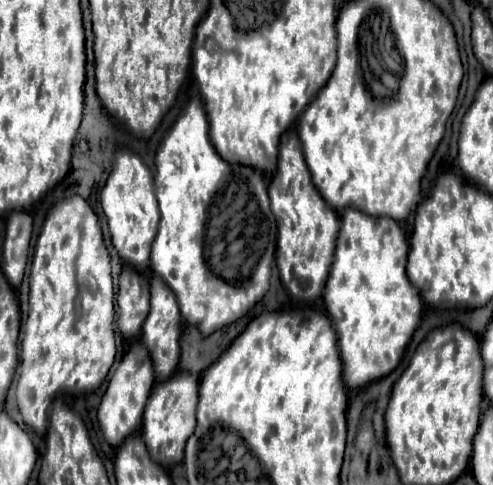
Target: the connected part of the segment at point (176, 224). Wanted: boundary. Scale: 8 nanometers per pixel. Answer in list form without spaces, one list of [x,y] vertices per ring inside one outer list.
[[[190,100],[156,152],[154,184],[156,184],[156,200],[158,200],[158,208],[160,208],[160,228],[158,228],[158,236],[152,244],[152,260],[150,260],[152,272],[156,276],[160,276],[164,280],[164,284],[176,294],[184,322],[190,326],[196,326],[202,332],[202,336],[210,336],[216,330],[240,320],[256,302],[260,302],[264,298],[264,294],[270,288],[270,270],[272,270],[272,262],[274,262],[274,252],[276,252],[276,220],[274,220],[274,216],[270,212],[270,204],[268,204],[268,178],[260,176],[260,172],[252,172],[252,168],[240,168],[240,166],[228,164],[226,160],[220,160],[220,156],[216,154],[216,150],[212,148],[210,140],[208,140],[208,118],[206,118],[204,106],[200,100]]]

